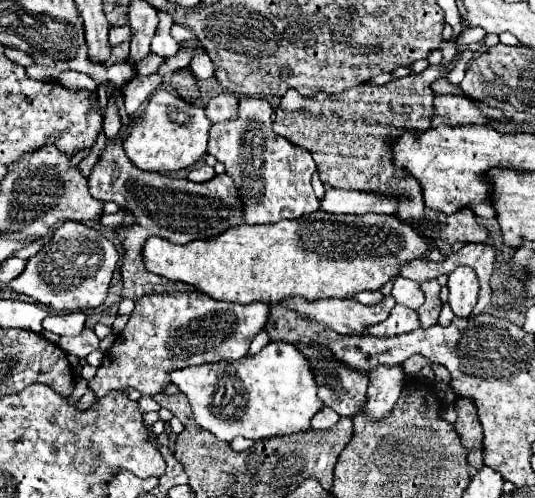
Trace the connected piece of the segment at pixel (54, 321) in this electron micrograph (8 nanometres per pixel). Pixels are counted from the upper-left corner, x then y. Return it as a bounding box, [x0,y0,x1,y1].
[42,311,86,335]

